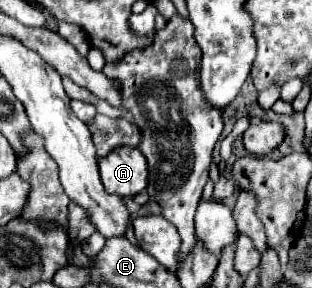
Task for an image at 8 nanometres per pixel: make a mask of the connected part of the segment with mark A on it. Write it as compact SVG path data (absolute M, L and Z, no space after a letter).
M117 148L109 156L99 160L101 182L105 192L121 198L133 198L147 188L147 164L145 156L135 148Z

